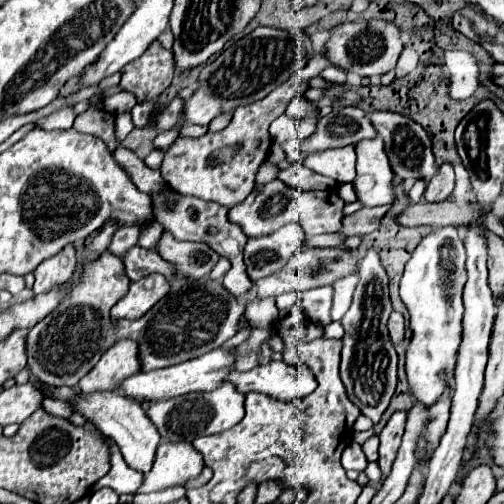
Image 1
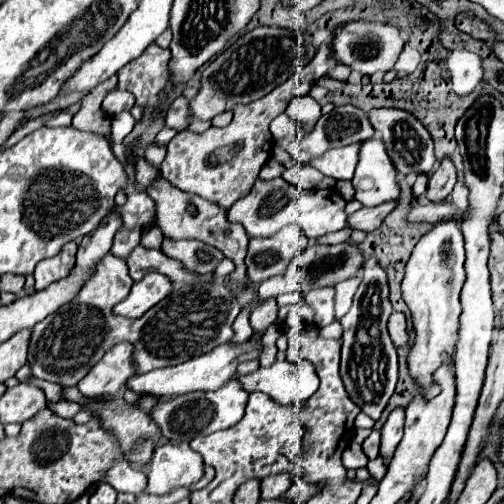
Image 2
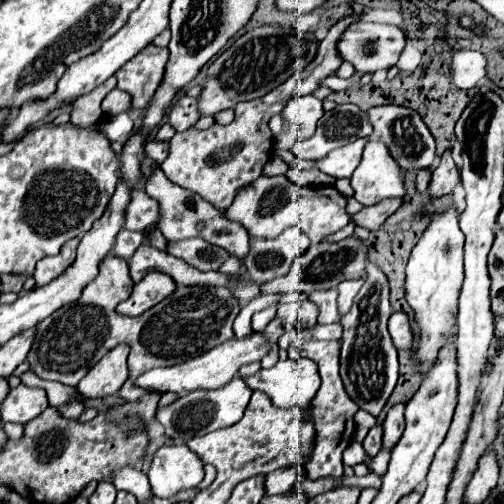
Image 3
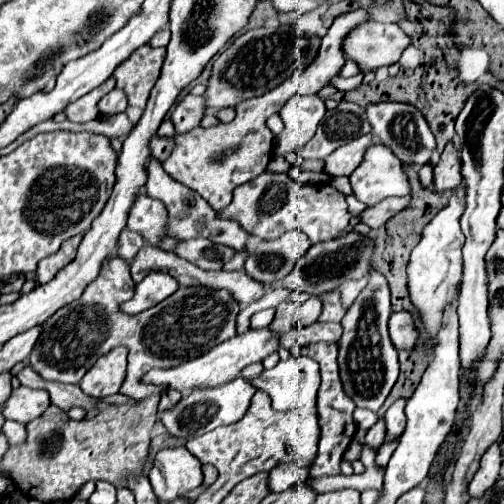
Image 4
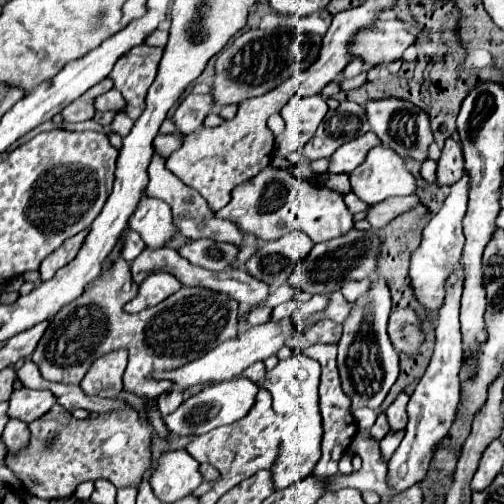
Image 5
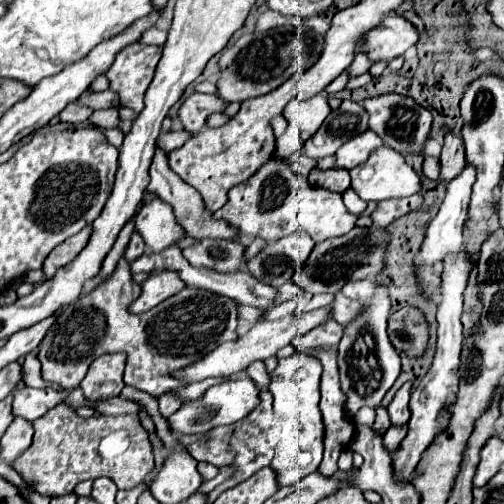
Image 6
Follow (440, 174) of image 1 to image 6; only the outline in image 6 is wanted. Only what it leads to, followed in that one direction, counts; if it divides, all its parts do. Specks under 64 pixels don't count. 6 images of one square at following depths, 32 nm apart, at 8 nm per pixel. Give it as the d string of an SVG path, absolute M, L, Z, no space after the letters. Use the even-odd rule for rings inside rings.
M458 128L450 130L446 134L440 164L442 164L442 178L444 180L452 180L464 168L464 164L466 164L464 140L460 140L460 130Z

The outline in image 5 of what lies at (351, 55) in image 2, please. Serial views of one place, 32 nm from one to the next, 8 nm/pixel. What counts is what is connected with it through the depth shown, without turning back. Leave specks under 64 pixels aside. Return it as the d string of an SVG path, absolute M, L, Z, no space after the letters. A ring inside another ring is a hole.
M400 18L380 20L364 28L352 40L352 56L362 56L370 66L402 58L404 50L416 42L416 36Z

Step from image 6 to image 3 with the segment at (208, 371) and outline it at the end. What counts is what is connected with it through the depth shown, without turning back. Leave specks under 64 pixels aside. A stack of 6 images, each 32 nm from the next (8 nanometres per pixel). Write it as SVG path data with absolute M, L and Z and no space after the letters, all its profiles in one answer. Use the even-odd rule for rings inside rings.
M252 332L244 338L232 338L232 340L212 348L210 352L206 352L198 358L186 360L184 364L170 366L170 368L152 368L150 372L142 374L136 380L136 386L152 388L152 390L158 390L158 392L178 392L178 394L192 392L192 390L198 390L198 388L214 390L214 388L228 384L234 376L238 376L238 370L242 366L246 366L250 362L260 362L268 352L270 352L270 342L266 338L266 332Z

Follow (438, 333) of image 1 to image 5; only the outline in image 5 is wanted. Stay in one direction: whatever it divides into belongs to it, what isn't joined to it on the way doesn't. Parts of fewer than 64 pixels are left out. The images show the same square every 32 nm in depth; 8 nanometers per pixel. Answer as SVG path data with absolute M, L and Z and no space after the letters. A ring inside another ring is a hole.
M468 172L462 174L462 178L450 186L450 194L446 196L440 212L430 220L430 224L424 228L424 238L418 250L412 254L410 262L410 278L416 298L428 308L438 310L444 302L444 282L452 270L458 268L458 260L464 246L464 234L462 234L462 220L468 208L468 184L470 184Z

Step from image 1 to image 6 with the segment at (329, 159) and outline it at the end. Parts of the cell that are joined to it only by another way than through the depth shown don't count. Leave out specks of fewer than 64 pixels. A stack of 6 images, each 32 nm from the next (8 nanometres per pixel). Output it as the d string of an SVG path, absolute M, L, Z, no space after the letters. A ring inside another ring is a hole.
M368 130L368 132L362 132L360 136L354 136L352 140L348 140L348 144L344 148L340 148L340 152L336 152L336 168L354 168L358 164L364 164L364 160L368 160L368 156L376 150L384 146L384 140Z

